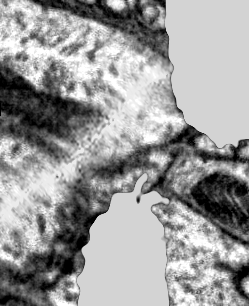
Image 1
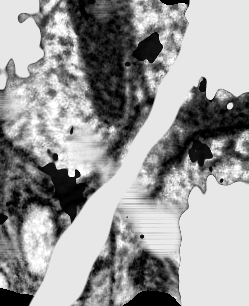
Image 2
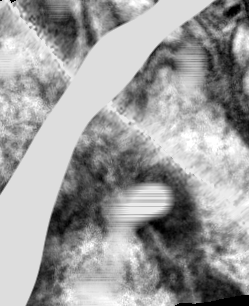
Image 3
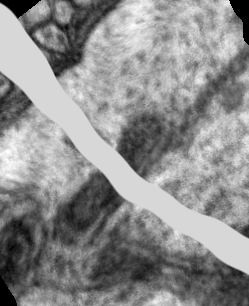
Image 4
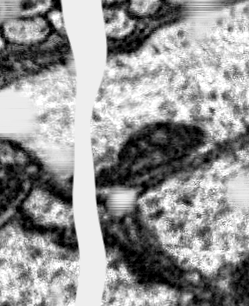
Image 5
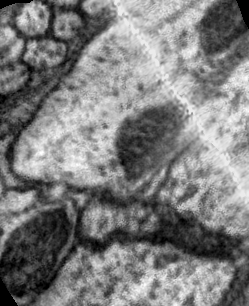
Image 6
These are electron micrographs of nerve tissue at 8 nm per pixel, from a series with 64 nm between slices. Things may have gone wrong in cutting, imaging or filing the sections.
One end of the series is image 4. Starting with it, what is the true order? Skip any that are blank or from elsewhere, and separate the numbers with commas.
4, 5, 6, 3, 1, 2

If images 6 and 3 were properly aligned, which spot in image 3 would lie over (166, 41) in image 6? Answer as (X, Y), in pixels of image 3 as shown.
(236, 253)

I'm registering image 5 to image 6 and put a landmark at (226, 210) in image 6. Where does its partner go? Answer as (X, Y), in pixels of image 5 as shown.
(207, 239)

